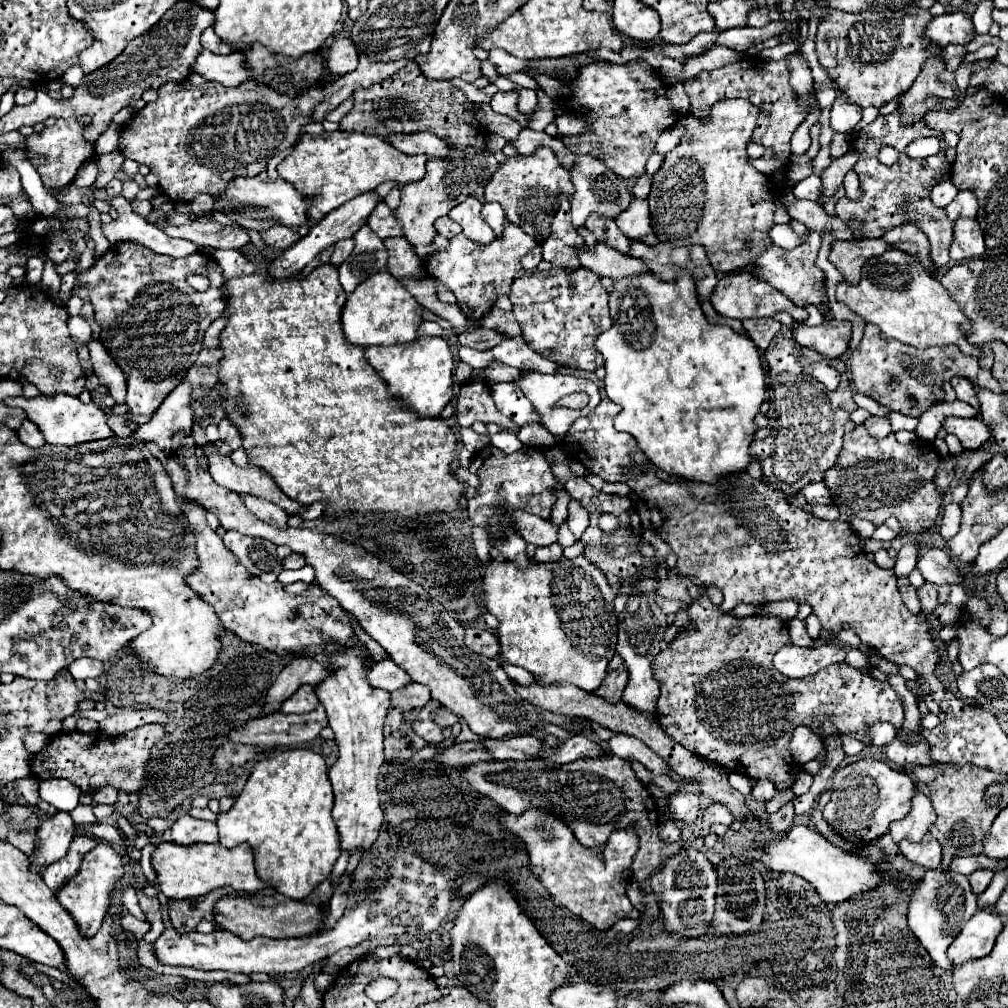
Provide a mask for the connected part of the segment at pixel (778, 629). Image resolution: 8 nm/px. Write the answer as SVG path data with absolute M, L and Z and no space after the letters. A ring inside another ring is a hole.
M707 594L695 600L687 608L687 614L695 622L695 628L677 634L669 648L659 652L653 662L653 676L661 684L661 696L657 700L657 716L661 728L693 754L713 760L731 772L747 774L755 780L769 778L779 790L783 790L791 786L797 770L787 750L795 726L803 724L811 728L817 736L855 732L865 742L869 742L865 738L865 728L877 720L891 722L895 728L901 726L903 702L887 682L879 682L877 678L873 678L871 664L863 668L853 668L841 662L827 666L815 676L791 680L787 676L781 676L771 664L773 652L789 644L789 634L783 620L765 616L749 616L737 620L731 614L719 612L719 608L709 600ZM733 628L739 628L739 632L729 634Z

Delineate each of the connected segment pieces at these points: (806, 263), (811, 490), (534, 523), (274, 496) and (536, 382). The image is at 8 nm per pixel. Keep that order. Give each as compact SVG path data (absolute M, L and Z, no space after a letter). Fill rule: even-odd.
M793 222L793 230L803 236L803 242L793 248L793 250L785 250L775 244L761 252L755 258L755 268L753 268L753 276L757 280L765 280L769 282L773 288L781 290L789 300L793 300L797 306L805 306L805 304L815 304L817 308L821 308L823 302L827 302L827 294L825 294L825 276L823 272L815 266L815 258L819 252L819 244L821 244L821 236L819 234L807 234L809 228L805 228L805 224L801 222Z
M817 482L817 484L807 484L805 488L799 490L799 494L805 496L805 500L809 504L829 504L829 490L825 488L823 482Z
M521 508L513 510L513 528L515 532L535 546L547 546L557 542L557 528L539 516L533 516Z
M207 450L207 452L209 452L209 474L219 486L229 488L231 492L237 492L237 494L251 494L251 496L275 502L287 514L301 514L303 510L307 510L307 506L287 498L261 468L255 468L255 466L239 468L231 462L231 458L217 456L215 454L217 450Z
M523 370L519 380L513 382L517 388L521 388L521 392L529 398L529 402L533 404L533 408L537 410L537 414L541 416L541 422L543 426L557 438L561 438L569 426L581 418L581 416L587 416L599 402L601 402L601 394L599 394L599 388L597 384L593 384L591 380L585 380L585 378L577 378L577 376L561 376L561 374L541 374L541 372L535 372L535 370ZM573 392L587 392L589 396L589 404L585 408L579 408L579 410L573 410L573 408L567 408L567 406L561 406L559 400L573 394Z

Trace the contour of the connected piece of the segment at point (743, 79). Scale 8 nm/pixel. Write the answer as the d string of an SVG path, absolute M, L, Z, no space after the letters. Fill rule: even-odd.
M745 58L739 60L735 64L717 68L717 70L709 70L709 72L701 72L695 78L683 82L685 92L691 100L689 110L693 110L695 116L705 116L705 112L709 112L709 108L723 98L747 98L751 104L755 104L757 108L761 108L761 120L757 122L757 128L753 132L753 142L765 146L765 148L773 148L775 156L785 160L789 158L789 142L793 132L797 130L797 126L805 120L807 110L801 108L797 94L793 92L791 84L789 84L789 68L787 68L789 58L781 58L777 62L771 60L761 60L761 58Z

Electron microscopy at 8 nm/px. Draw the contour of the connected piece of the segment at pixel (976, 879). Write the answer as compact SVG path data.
M977 870L977 872L969 874L969 882L971 882L973 892L975 894L981 894L989 886L991 878L993 878L993 872L991 870Z

